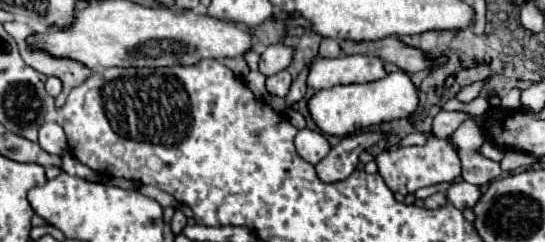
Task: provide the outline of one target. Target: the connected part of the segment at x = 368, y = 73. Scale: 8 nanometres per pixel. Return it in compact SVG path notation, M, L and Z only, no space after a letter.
M341 56L317 58L311 64L307 86L313 90L333 88L337 84L367 84L385 76L383 62L375 56Z

